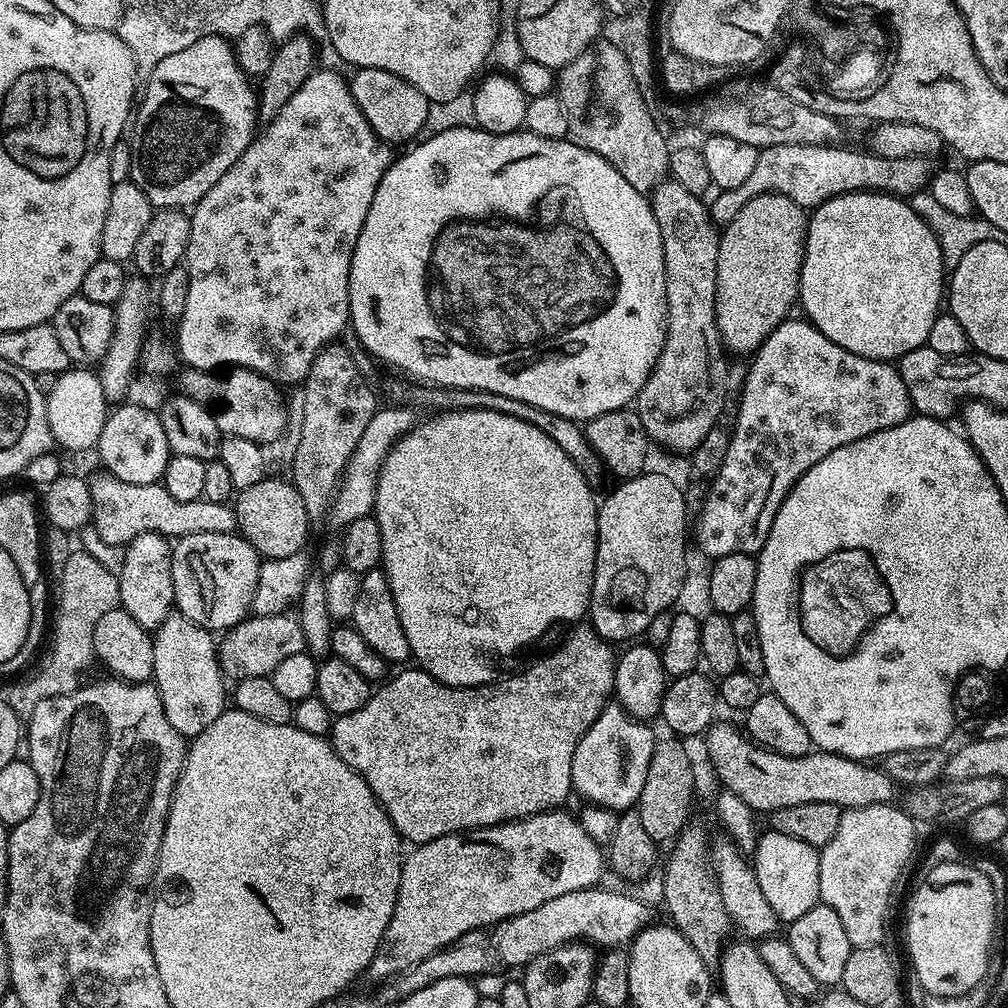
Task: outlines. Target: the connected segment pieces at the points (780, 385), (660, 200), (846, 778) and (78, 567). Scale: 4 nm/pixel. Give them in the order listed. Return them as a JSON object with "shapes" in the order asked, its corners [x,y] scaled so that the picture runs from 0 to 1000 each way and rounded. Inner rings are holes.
{"shapes":[[[[783,315],[773,321],[750,346],[750,358],[741,362],[738,388],[732,394],[734,406],[730,409],[730,422],[724,425],[720,454],[693,505],[690,540],[702,554],[720,548],[753,549],[764,530],[774,499],[789,484],[797,468],[815,458],[819,450],[902,416],[901,388],[892,368],[884,360],[847,351],[823,339],[823,335],[801,316],[793,316]]],[[[659,177],[645,191],[647,211],[657,232],[657,252],[659,253],[659,275],[661,276],[661,304],[663,322],[659,328],[657,351],[653,351],[649,367],[637,383],[635,392],[629,398],[629,408],[637,415],[644,438],[656,440],[667,448],[686,450],[696,438],[696,435],[707,424],[706,409],[690,397],[719,396],[718,376],[722,373],[723,358],[718,358],[720,346],[714,339],[714,329],[710,325],[710,281],[712,280],[712,244],[714,230],[706,219],[706,211],[694,199],[693,194],[673,185],[666,177]]],[[[712,714],[698,731],[711,775],[719,779],[725,789],[736,792],[749,807],[764,808],[768,803],[797,796],[827,796],[833,803],[840,804],[880,798],[886,793],[885,773],[868,757],[813,744],[794,750],[774,749],[749,738],[731,722]]],[[[80,544],[68,547],[64,557],[59,563],[58,582],[53,582],[52,599],[54,610],[50,615],[50,634],[48,644],[40,655],[33,671],[25,673],[21,679],[12,679],[2,692],[21,712],[34,708],[34,700],[46,692],[54,692],[62,688],[69,688],[80,682],[84,674],[83,666],[95,655],[93,645],[93,621],[97,621],[97,613],[118,602],[119,574],[105,562],[101,562],[93,552]]]]}

